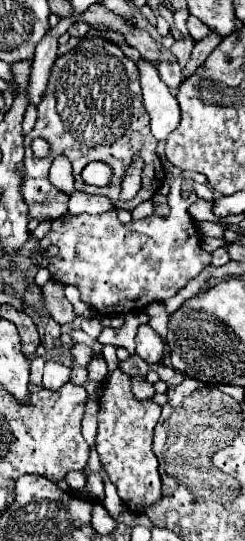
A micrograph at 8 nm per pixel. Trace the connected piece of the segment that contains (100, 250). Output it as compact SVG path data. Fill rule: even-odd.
M188 199L184 203L172 203L170 217L158 219L150 215L142 221L122 223L116 211L108 211L102 215L62 215L52 221L52 231L40 241L40 249L46 245L58 245L58 255L50 259L50 275L58 283L76 285L80 289L80 297L86 305L94 307L100 315L126 315L130 311L142 311L154 301L166 301L174 297L180 289L188 285L194 277L198 277L204 267L210 265L210 253L200 247L200 233L186 211Z

